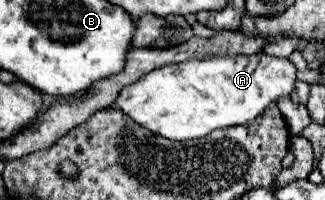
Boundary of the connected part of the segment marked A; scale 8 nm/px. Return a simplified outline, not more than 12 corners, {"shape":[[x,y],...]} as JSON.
{"shape":[[289,58],[157,68],[113,106],[169,140],[249,126],[291,96]]}

